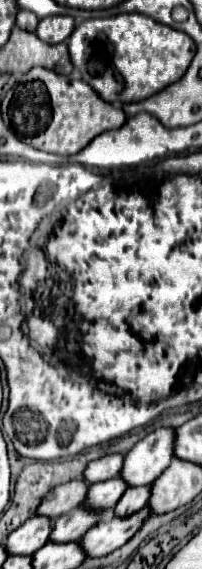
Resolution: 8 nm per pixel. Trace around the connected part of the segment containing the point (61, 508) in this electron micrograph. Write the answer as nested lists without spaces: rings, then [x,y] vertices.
[[[71,480],[69,484],[59,484],[45,496],[41,506],[37,508],[37,514],[57,518],[61,514],[67,514],[75,506],[79,506],[85,500],[85,492],[89,490],[89,484],[81,480]]]

